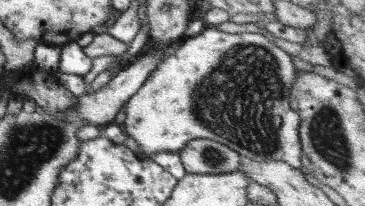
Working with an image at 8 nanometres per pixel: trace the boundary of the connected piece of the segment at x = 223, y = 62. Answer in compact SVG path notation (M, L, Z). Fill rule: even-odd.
M207 26L198 36L184 39L180 48L167 56L147 77L146 82L138 89L136 94L133 94L125 103L126 119L123 123L124 132L128 137L132 137L143 148L140 156L151 159L151 156L157 152L179 152L191 140L194 139L210 139L226 146L229 146L234 152L241 156L251 158L251 160L282 160L286 164L294 168L300 168L302 162L303 150L301 149L301 140L299 135L300 129L300 114L290 106L290 93L292 85L297 77L297 69L290 55L286 54L274 44L269 37L261 33L242 32L231 34L216 29L215 26Z

